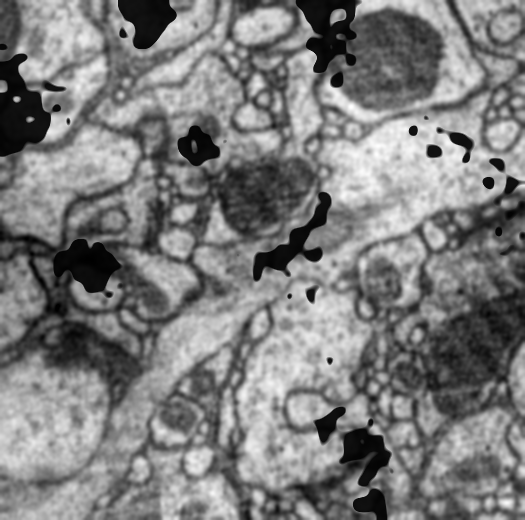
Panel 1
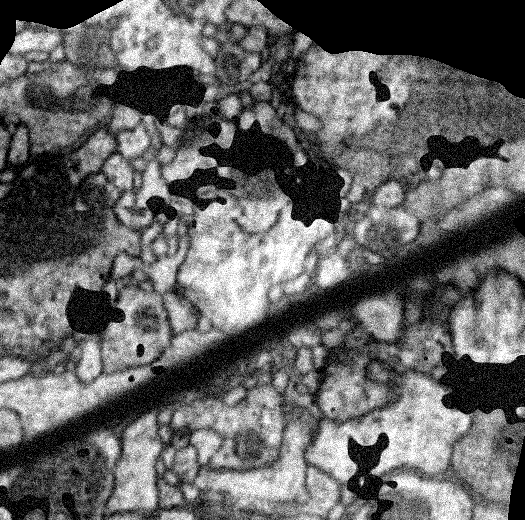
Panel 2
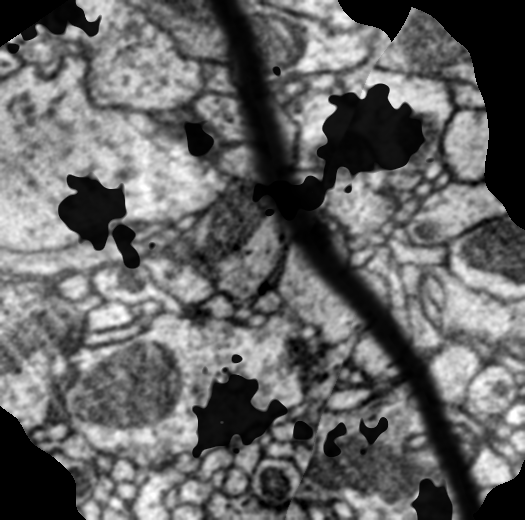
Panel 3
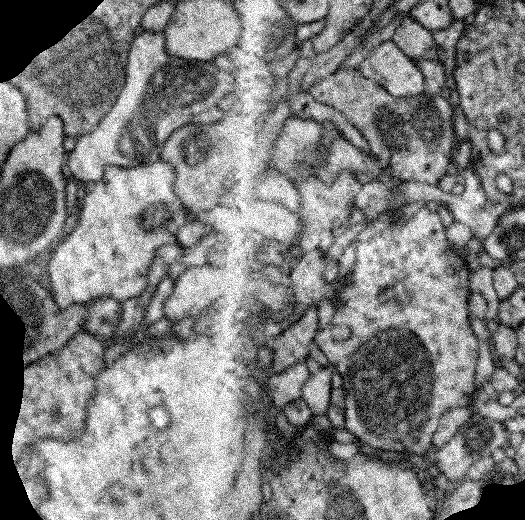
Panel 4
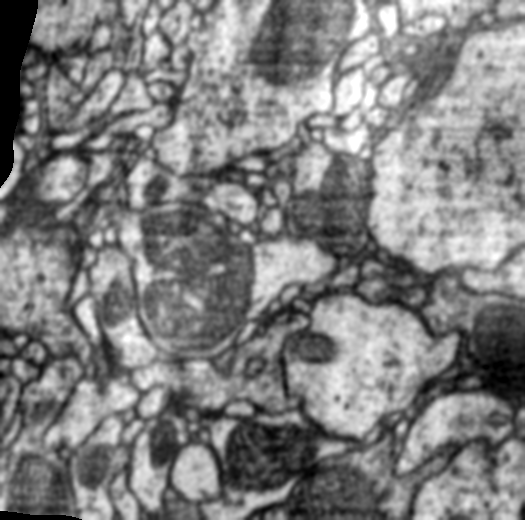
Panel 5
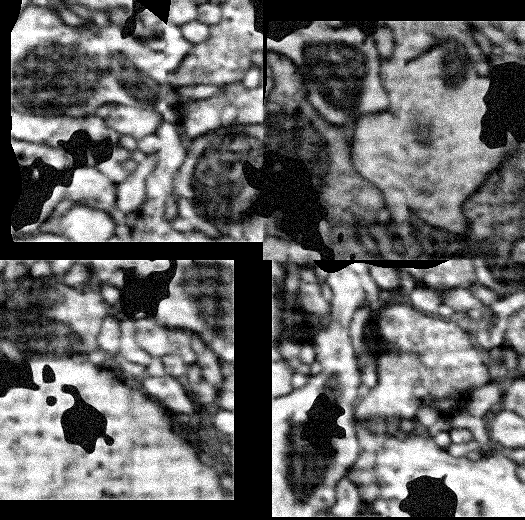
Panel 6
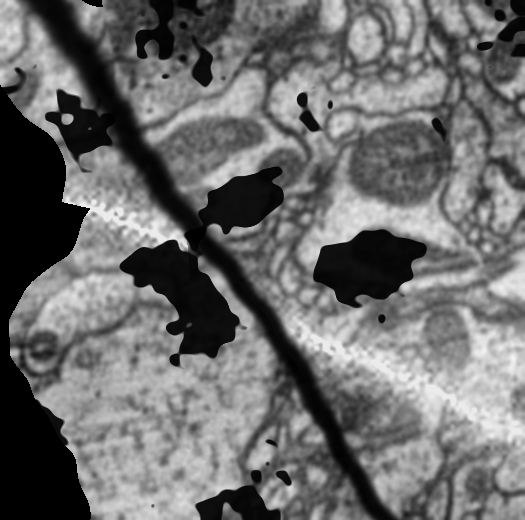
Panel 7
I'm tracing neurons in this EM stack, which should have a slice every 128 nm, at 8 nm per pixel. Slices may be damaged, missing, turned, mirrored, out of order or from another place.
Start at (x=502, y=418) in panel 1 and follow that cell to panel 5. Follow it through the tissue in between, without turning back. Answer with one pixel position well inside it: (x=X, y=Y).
(x=62, y=18)

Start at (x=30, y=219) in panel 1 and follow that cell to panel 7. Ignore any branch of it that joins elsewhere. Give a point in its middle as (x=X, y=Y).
(x=211, y=170)

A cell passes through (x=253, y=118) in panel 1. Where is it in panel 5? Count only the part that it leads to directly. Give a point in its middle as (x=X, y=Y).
(x=244, y=408)

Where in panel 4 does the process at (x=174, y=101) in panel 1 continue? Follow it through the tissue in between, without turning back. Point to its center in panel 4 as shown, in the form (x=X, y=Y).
(x=202, y=154)

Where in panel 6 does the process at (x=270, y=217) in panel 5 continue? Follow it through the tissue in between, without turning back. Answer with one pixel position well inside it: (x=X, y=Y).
(x=15, y=269)

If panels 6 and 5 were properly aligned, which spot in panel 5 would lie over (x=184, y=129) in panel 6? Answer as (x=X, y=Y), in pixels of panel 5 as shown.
(x=133, y=365)

